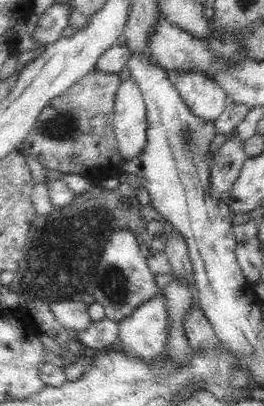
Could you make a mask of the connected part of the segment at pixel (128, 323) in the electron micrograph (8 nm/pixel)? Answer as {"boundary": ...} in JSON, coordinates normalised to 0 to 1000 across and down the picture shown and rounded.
{"boundary":[[[602,719],[447,793],[439,857],[534,889],[568,889],[610,874],[633,833],[640,786],[625,732]]]}

